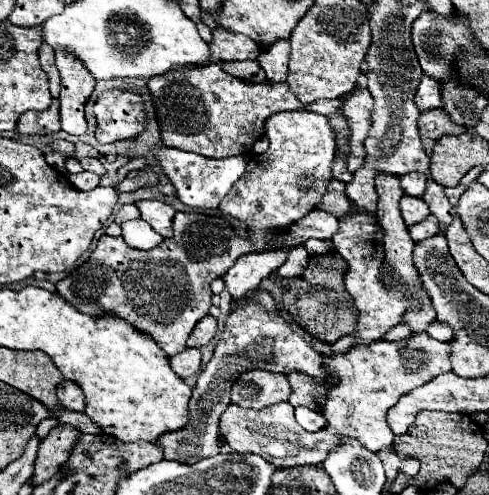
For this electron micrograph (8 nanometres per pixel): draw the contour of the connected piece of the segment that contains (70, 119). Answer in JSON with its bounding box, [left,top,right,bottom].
[56,51,96,131]

